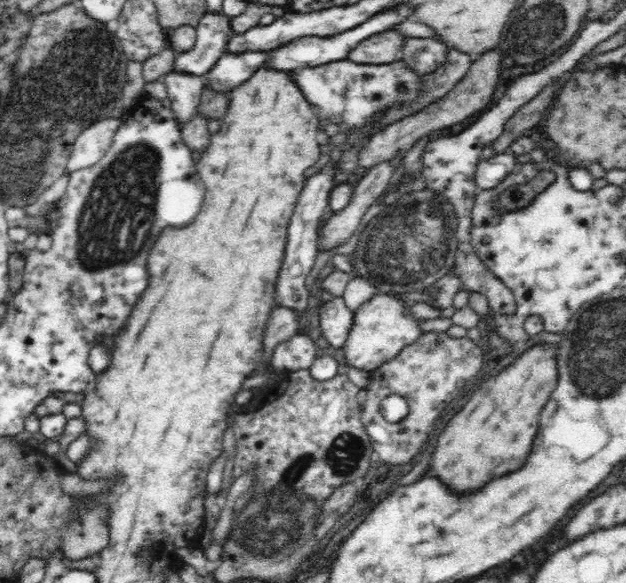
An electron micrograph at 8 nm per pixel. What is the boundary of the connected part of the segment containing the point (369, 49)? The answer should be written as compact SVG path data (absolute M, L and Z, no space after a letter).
M384 31L361 41L349 51L347 61L363 65L385 65L403 58L404 38L400 33Z

